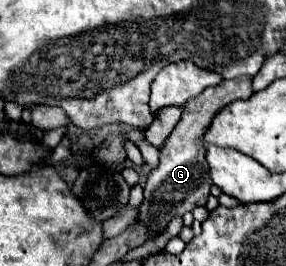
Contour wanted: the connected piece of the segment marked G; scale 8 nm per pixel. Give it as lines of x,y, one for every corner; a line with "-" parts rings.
237,77
221,81
219,85
205,89
199,97
187,101
179,125
173,129
171,137
167,137
167,141
161,147
159,167
153,169
147,179
139,221
149,223
151,229
155,231
157,227
167,227
175,215
183,215
187,211
193,211
195,207
205,207
211,189
211,179
209,179
209,165
205,161
205,149
201,143
203,137
201,133
209,127
217,111
221,111
231,101
249,99
251,95
253,95
251,77

